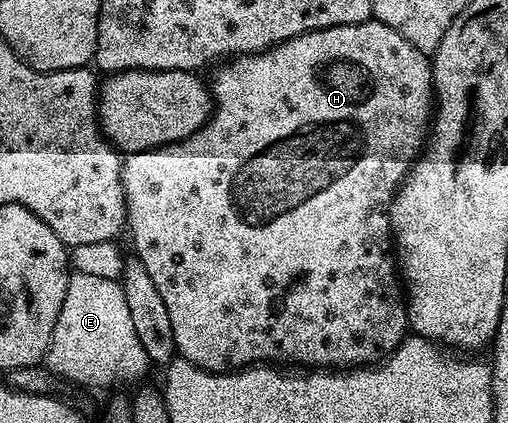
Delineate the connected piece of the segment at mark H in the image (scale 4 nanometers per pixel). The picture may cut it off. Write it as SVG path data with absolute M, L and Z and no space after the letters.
M370 19L354 25L340 25L327 27L319 31L304 33L265 49L262 53L252 55L237 55L232 59L216 66L217 74L211 80L213 94L213 116L204 127L195 131L185 141L175 145L162 145L160 149L148 149L146 153L130 153L124 158L121 180L125 187L125 205L127 208L127 229L133 232L133 245L137 248L136 260L147 267L147 275L159 287L159 295L163 295L163 303L167 303L167 315L171 315L171 329L175 331L175 343L178 354L184 360L195 363L200 369L208 373L228 373L234 369L244 369L250 365L272 363L278 367L312 367L317 371L344 371L354 367L368 367L376 365L391 356L407 336L409 329L409 311L407 297L403 292L403 281L399 276L399 261L395 256L395 242L393 229L389 226L389 208L393 206L393 196L401 187L401 182L409 176L413 162L421 156L427 138L431 133L431 114L435 109L435 94L433 92L433 67L430 58L421 50L417 50L399 33L383 23Z

